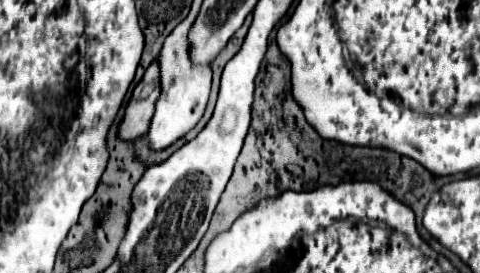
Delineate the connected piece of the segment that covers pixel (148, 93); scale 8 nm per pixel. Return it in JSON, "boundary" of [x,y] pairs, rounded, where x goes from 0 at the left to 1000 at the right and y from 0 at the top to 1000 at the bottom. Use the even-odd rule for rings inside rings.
{"boundary":[[[315,231],[298,289],[281,311],[277,348],[260,392],[256,443],[248,451],[248,473],[244,473],[244,502],[252,516],[281,516],[306,487],[315,421],[323,407],[319,392],[335,333],[327,260],[331,260],[327,231]]]}

